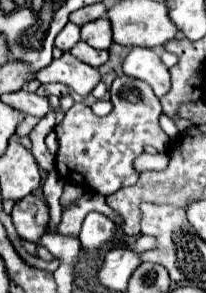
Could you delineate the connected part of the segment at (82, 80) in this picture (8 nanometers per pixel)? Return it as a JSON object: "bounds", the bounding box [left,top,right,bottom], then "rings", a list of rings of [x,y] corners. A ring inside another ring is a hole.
{"bounds":[36,52,100,96],"rings":[[[64,52],[58,60],[52,60],[50,66],[40,70],[36,74],[40,84],[48,82],[62,82],[70,90],[74,90],[80,96],[88,96],[92,88],[100,82],[98,68],[92,68],[78,58],[74,58],[70,52]]]}

